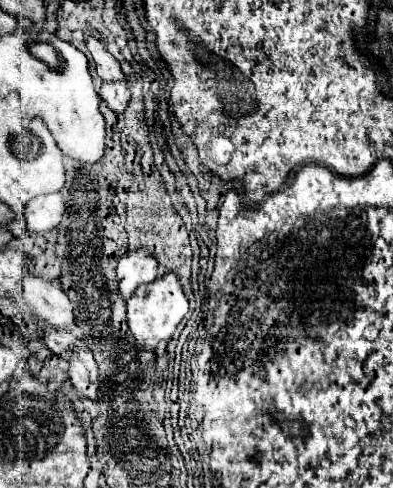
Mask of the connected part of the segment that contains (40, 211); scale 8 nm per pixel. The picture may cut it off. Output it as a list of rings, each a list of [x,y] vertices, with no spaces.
[[[60,193],[52,195],[40,195],[30,199],[26,207],[26,221],[28,221],[28,231],[50,231],[58,227],[62,213],[64,213],[64,199]]]

